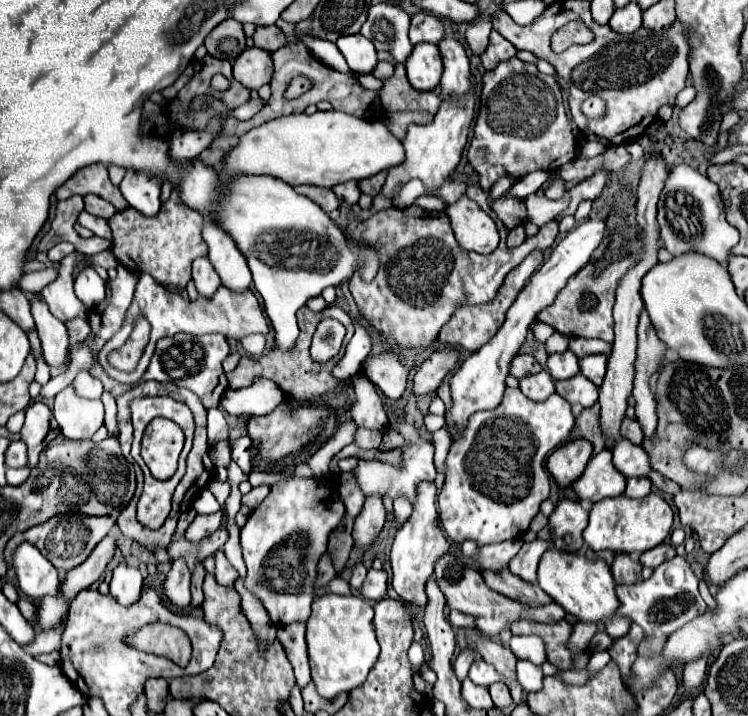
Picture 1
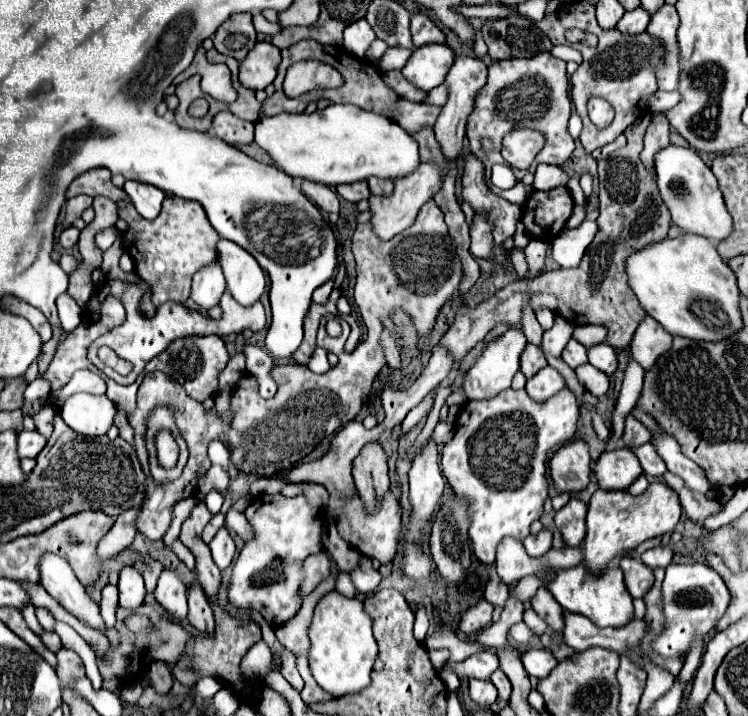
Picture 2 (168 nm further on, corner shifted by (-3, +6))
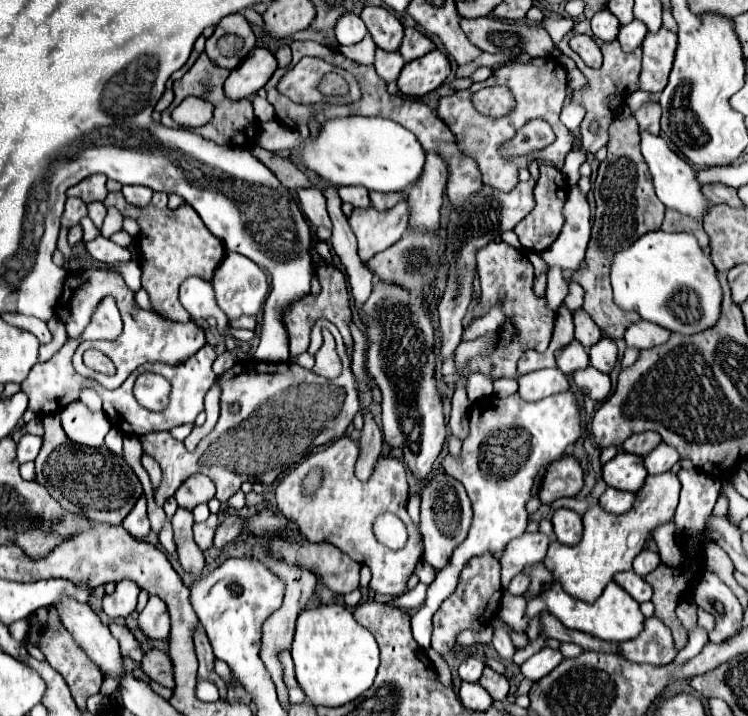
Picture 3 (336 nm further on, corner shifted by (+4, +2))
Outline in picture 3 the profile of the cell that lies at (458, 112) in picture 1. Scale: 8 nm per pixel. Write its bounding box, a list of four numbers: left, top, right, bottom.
[349,199,409,263]

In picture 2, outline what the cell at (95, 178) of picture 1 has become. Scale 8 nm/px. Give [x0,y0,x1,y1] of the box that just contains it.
[66,169,126,201]

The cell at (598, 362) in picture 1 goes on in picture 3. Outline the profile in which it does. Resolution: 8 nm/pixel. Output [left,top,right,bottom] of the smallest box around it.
[589,337,617,373]

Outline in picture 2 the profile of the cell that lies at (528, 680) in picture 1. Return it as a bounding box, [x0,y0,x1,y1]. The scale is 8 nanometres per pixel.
[522,649,558,679]

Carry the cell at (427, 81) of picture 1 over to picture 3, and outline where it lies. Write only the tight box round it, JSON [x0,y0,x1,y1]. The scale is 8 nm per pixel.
[397,49,451,97]

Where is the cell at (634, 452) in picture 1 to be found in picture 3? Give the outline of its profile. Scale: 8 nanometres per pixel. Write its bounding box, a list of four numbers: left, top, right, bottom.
[643,443,679,475]

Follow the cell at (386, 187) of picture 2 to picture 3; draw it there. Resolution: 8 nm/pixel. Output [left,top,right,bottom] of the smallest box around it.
[369,191,403,209]

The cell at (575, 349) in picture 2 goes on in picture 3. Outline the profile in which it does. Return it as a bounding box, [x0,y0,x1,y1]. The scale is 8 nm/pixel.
[555,341,589,375]

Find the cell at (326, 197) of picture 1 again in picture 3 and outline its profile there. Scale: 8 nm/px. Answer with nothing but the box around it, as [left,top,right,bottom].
[297,187,331,227]

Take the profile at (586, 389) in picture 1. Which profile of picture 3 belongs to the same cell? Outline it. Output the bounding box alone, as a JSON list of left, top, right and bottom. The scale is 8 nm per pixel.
[571,365,611,401]

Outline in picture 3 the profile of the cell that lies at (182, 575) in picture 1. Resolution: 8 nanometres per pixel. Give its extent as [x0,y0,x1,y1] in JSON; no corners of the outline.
[139,597,169,641]

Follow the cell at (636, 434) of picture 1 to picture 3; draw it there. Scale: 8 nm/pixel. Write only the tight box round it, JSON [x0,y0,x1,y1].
[621,431,661,455]

